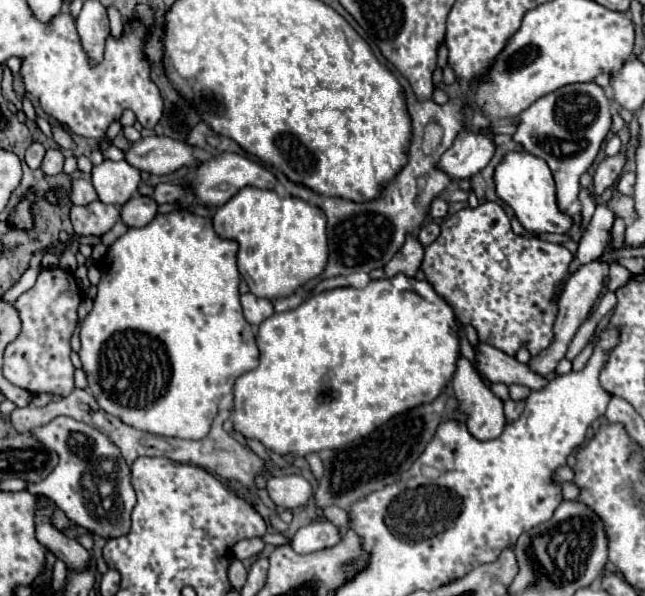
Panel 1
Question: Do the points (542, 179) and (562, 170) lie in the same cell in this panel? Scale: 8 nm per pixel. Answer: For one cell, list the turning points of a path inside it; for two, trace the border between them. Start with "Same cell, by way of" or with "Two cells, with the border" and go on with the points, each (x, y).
Two cells, with the border (522, 150), (532, 153), (535, 157), (541, 158), (547, 163), (556, 183), (557, 203), (563, 211), (567, 212)

